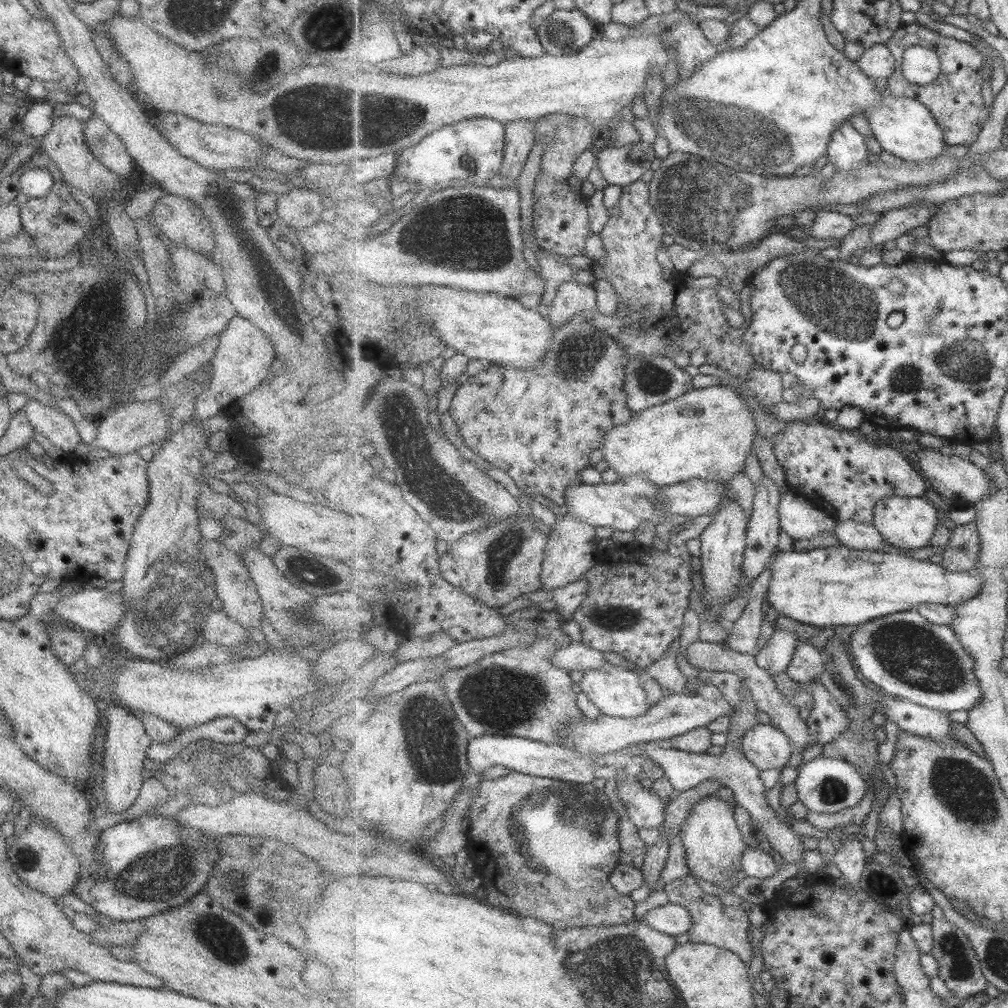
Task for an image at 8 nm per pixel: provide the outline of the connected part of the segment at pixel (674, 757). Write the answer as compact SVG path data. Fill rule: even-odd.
M743 682L743 687L741 687L741 698L743 698L743 701L741 701L741 704L738 704L736 712L728 721L723 755L710 756L707 753L684 752L673 747L665 747L665 741L651 741L645 742L645 746L648 748L648 756L663 767L666 778L669 779L675 793L682 793L695 788L707 780L717 780L717 782L725 784L725 787L730 788L734 793L735 802L738 806L749 812L756 830L764 834L772 848L782 855L785 862L799 864L803 860L803 854L805 854L805 846L799 841L800 836L791 829L786 820L782 821L777 816L775 809L767 800L767 788L765 788L763 780L759 778L759 768L749 761L743 749L737 745L741 744L741 739L749 732L750 728L759 724L759 718L757 718L759 709L755 699L753 699L753 693L751 693L749 685L745 682Z

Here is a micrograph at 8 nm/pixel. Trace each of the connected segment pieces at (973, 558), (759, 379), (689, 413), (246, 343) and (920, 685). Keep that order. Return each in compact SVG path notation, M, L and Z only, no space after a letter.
M977 524L959 525L953 532L943 552L943 567L951 572L967 572L978 567L982 539Z
M757 366L745 379L745 383L757 395L761 405L765 405L765 412L769 405L778 405L783 402L785 386L783 386L783 378L779 371Z
M723 384L713 385L693 389L675 400L634 413L627 424L615 426L603 438L603 459L621 479L645 476L661 488L693 479L730 482L746 471L747 460L755 450L757 432L759 428L755 424L755 414L747 406L745 399L741 399L736 391Z
M239 315L229 319L226 327L218 334L218 347L215 350L211 369L213 378L205 390L195 395L194 421L203 421L216 414L230 410L233 403L245 393L248 393L269 373L269 366L275 358L274 350L268 336L252 322Z
M917 609L866 622L852 633L850 646L850 654L863 679L885 694L945 712L968 712L983 700L981 683L975 673L975 657L963 647L954 628L951 625L931 623Z

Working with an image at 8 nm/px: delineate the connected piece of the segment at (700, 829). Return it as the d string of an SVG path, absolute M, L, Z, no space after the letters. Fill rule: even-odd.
M707 796L699 800L689 818L687 818L681 829L681 840L684 846L686 864L690 872L695 876L720 886L725 892L731 890L745 880L746 872L743 869L743 852L747 848L741 830L737 828L735 822L735 810L730 801L720 800L715 796ZM735 870L735 877L727 879L725 872Z

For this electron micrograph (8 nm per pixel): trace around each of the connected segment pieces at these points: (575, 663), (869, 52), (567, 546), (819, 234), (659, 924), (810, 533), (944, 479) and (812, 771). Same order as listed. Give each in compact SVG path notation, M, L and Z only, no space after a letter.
M573 642L571 646L561 648L561 650L553 654L551 661L557 667L568 671L579 670L583 673L589 670L599 670L599 668L603 668L605 664L608 664L607 660L605 660L605 654L582 642Z
M887 45L867 49L857 61L858 66L876 83L883 83L896 71L901 58L895 58Z
M568 513L556 520L556 526L549 534L546 547L546 558L542 572L542 589L549 591L567 587L568 584L581 580L595 566L595 554L599 549L597 528L591 524L580 522L575 515Z
M820 211L816 214L813 224L808 227L813 238L829 240L829 238L844 239L853 229L853 217L842 212Z
M671 902L649 910L642 916L642 920L655 930L673 937L691 930L691 911Z
M791 489L781 495L779 506L781 531L792 540L811 540L825 532L835 535L838 521L829 517L829 512L813 508L813 502L803 493Z
M922 448L914 452L914 457L920 463L920 472L923 474L929 487L943 497L953 498L957 496L969 503L981 503L987 496L992 496L994 482L986 476L983 469L977 468L973 459L963 460L959 456L943 456L937 450Z
M825 756L817 757L801 766L795 785L797 797L803 801L808 810L831 814L845 810L849 806L857 806L868 791L867 782L857 767L853 767L845 759Z

